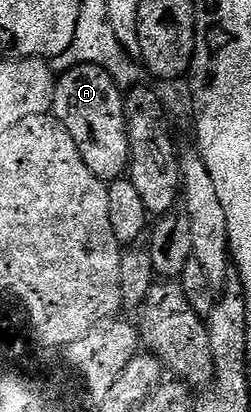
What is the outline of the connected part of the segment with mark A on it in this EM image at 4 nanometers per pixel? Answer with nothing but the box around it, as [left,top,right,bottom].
[50,64,128,182]

